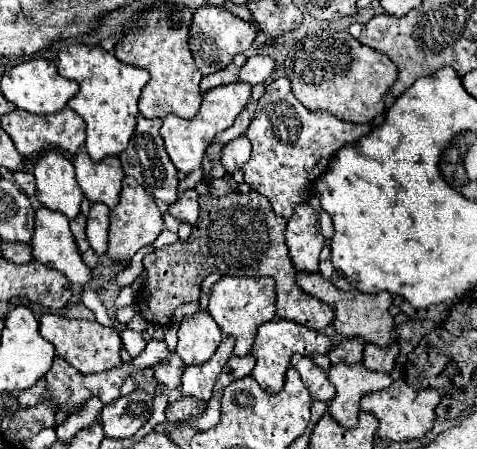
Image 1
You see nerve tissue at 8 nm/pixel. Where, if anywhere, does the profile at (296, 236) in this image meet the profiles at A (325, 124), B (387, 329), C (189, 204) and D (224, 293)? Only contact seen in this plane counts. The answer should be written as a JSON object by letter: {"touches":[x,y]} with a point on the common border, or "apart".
{"A":{"touches":[293,209]},"B":{"touches":[307,271]},"C":"apart","D":"apart"}

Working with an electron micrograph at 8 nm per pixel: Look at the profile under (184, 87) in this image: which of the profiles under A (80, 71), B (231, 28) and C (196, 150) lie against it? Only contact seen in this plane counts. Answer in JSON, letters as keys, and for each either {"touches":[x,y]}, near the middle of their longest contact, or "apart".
{"A":{"touches":[135,67]},"B":{"touches":[190,51]},"C":{"touches":[184,117]}}

